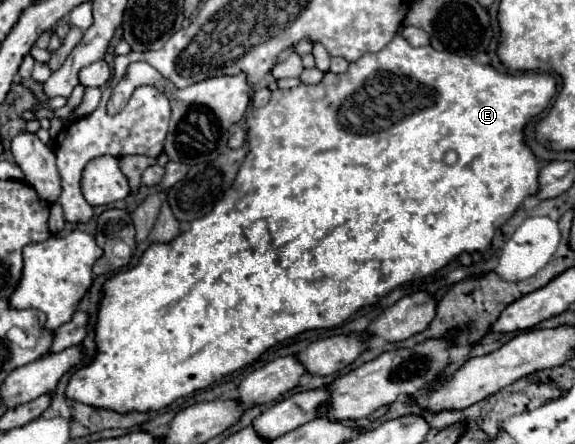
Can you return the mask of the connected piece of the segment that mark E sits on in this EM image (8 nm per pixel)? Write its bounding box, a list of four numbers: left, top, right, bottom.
[65,33,555,413]

